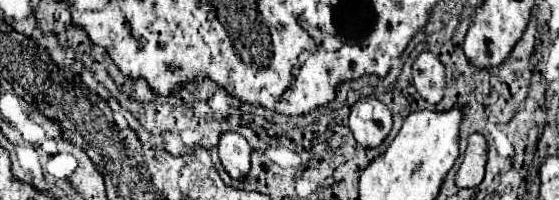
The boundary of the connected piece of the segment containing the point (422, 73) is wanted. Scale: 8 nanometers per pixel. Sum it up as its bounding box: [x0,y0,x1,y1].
[413,51,445,105]

